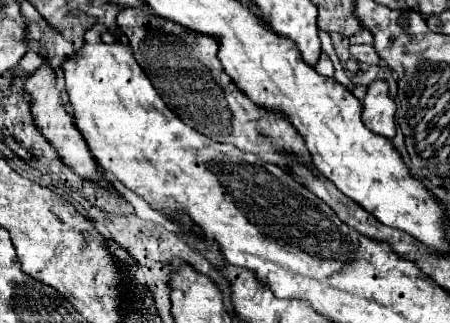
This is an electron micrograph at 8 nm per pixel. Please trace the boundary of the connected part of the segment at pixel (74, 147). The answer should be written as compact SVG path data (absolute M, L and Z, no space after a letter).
M45 63L41 65L25 83L23 83L25 93L29 93L29 103L35 115L35 125L41 129L41 133L45 133L45 137L53 143L53 147L57 149L59 157L63 159L65 165L69 165L77 175L99 181L103 187L109 187L109 183L99 175L97 171L97 163L91 155L91 151L87 149L87 143L83 139L83 135L77 131L77 127L73 125L73 119L67 115L67 111L63 109L63 101L61 101L61 91L57 89L57 81L55 81L55 71Z

